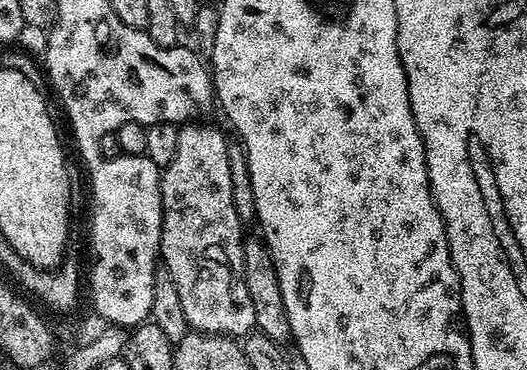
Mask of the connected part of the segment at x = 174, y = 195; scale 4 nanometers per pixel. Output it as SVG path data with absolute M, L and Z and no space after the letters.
M186 124L179 129L176 156L160 174L160 262L179 294L191 331L242 340L255 329L255 323L252 299L245 283L244 234L238 206L234 203L230 146L216 127L198 125L202 124Z

